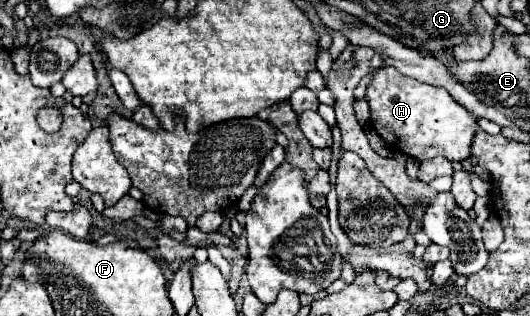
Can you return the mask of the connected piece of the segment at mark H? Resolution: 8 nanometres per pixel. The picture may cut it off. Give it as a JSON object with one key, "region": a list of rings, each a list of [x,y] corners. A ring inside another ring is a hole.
{"region":[[[382,66],[372,72],[366,98],[372,114],[370,120],[374,122],[372,128],[392,150],[398,148],[416,160],[444,156],[450,162],[462,162],[470,156],[470,144],[478,130],[476,118],[444,88],[404,76],[394,66]]]}

